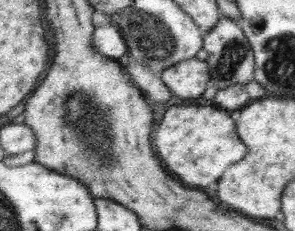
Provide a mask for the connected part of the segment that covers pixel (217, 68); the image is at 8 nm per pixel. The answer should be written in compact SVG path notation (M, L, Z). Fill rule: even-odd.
M222 17L216 26L211 28L210 32L203 33L203 36L203 50L209 56L206 63L210 79L199 100L207 100L207 103L210 103L217 91L237 84L245 85L254 78L254 54L242 28L231 18Z

